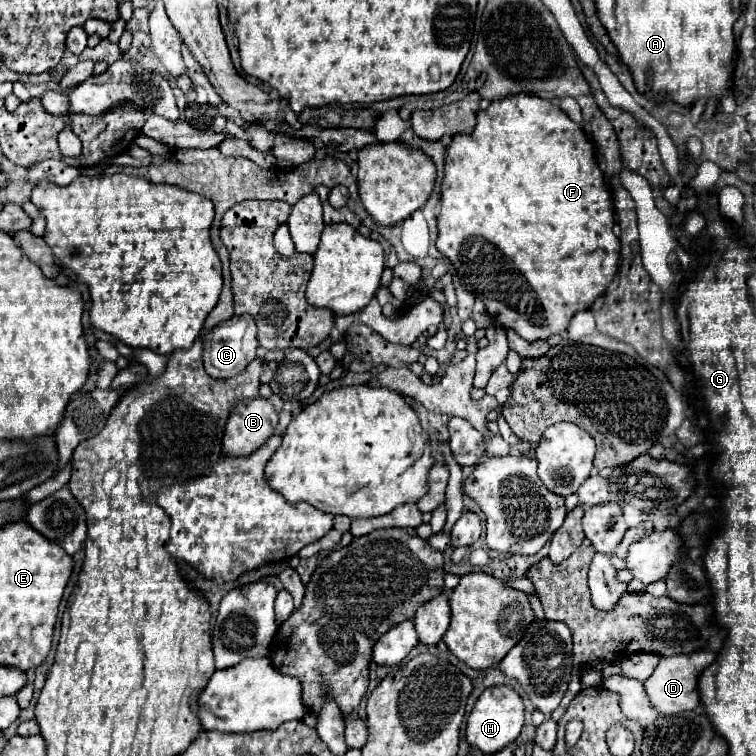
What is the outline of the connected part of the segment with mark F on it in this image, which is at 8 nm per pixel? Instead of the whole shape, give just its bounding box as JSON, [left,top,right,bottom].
[436,94,620,342]

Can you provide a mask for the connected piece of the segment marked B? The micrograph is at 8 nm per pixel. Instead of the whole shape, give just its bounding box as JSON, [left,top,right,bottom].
[222,398,278,458]

